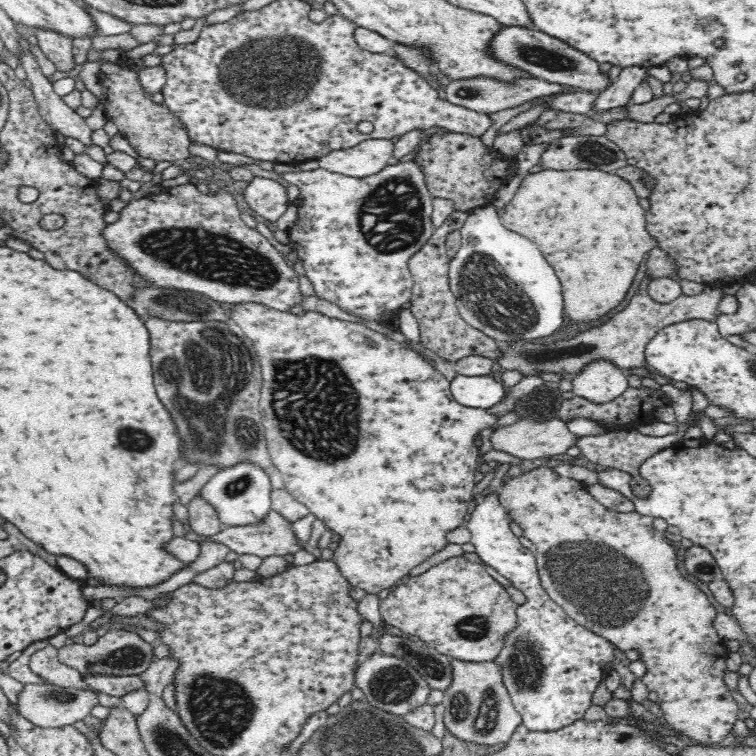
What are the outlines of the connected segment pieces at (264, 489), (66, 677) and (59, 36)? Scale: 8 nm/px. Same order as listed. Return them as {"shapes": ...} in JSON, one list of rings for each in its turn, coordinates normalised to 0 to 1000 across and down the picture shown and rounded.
{"shapes":[[[[317,611],[283,626],[263,648],[263,657],[283,671],[295,697],[336,696],[344,693],[358,675],[360,643],[352,623],[329,611]]],[[[63,853],[60,858],[48,861],[40,870],[40,884],[45,892],[62,899],[71,907],[82,910],[119,911],[110,901],[103,885],[82,878],[77,873],[77,858]]],[[[56,36],[40,37],[40,42],[50,52],[50,63],[74,86],[75,93],[98,90],[95,85],[95,53],[90,46]]]]}

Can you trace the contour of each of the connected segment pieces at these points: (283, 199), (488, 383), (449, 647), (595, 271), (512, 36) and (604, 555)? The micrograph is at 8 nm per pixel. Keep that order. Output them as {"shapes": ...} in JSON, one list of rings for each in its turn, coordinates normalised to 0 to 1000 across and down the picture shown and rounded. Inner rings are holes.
{"shapes":[[[[336,234],[323,253],[329,275],[340,286],[349,286],[357,294],[365,294],[382,270],[388,251],[360,235]]],[[[604,495],[597,508],[599,526],[619,540],[643,542],[661,533],[669,524],[669,513],[649,496],[608,497]]],[[[611,735],[595,737],[579,747],[569,750],[558,759],[549,762],[538,762],[532,770],[524,774],[521,780],[516,782],[511,791],[503,794],[501,796],[501,810],[504,811],[504,817],[508,823],[508,827],[521,828],[526,833],[532,833],[533,837],[540,840],[542,844],[549,844],[558,848],[565,856],[574,856],[579,862],[589,865],[590,868],[597,869],[598,872],[606,872],[619,876],[651,876],[656,874],[656,870],[661,868],[661,862],[667,857],[667,847],[669,841],[685,828],[685,813],[683,807],[685,804],[684,796],[680,796],[680,792],[675,788],[675,784],[669,782],[669,778],[665,774],[661,774],[659,769],[653,766],[644,755],[640,747],[635,747],[618,739],[614,739]]],[[[714,225],[702,231],[696,231],[685,245],[683,257],[675,263],[675,267],[665,272],[663,291],[669,302],[677,303],[680,307],[688,307],[693,312],[698,312],[706,323],[712,320],[714,331],[720,333],[722,344],[730,349],[733,360],[738,362],[741,380],[743,381],[743,393],[746,394],[746,417],[757,426],[780,427],[788,425],[798,418],[802,418],[811,407],[815,407],[828,393],[839,369],[841,368],[843,357],[854,335],[860,335],[869,325],[868,319],[854,303],[854,292],[852,286],[852,275],[844,269],[844,259],[836,245],[824,235],[812,231],[811,229],[791,226],[791,225]]],[[[667,33],[667,37],[653,48],[651,65],[660,79],[693,91],[693,94],[701,95],[701,99],[725,110],[757,114],[767,120],[786,123],[794,123],[810,111],[804,94],[798,95],[791,81],[778,75],[772,69],[762,66],[751,57],[712,41],[709,37]]],[[[713,616],[697,624],[677,630],[676,634],[659,646],[661,667],[669,673],[671,684],[675,690],[681,690],[688,696],[692,709],[696,710],[709,725],[713,731],[708,734],[713,766],[716,776],[722,786],[738,798],[754,816],[762,823],[774,828],[778,833],[799,843],[810,849],[815,856],[824,860],[836,860],[841,857],[847,861],[847,872],[852,872],[852,877],[857,880],[857,892],[849,897],[857,913],[869,915],[869,931],[876,939],[878,952],[892,967],[909,974],[910,978],[918,979],[922,985],[950,985],[955,983],[976,950],[976,933],[968,919],[966,910],[960,906],[955,889],[960,885],[958,870],[963,862],[960,861],[960,848],[948,840],[943,828],[943,817],[948,813],[947,807],[939,800],[937,791],[921,774],[913,771],[909,766],[902,766],[897,755],[897,741],[892,731],[890,722],[884,720],[884,714],[878,710],[877,704],[868,701],[862,692],[864,683],[854,683],[845,677],[815,677],[812,673],[803,673],[790,661],[786,661],[774,642],[754,634],[753,631],[741,630],[735,620]]]]}

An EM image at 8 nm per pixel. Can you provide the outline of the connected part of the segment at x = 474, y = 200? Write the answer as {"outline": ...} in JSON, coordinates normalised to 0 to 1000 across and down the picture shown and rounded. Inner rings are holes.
{"outline":[[[595,173],[577,175],[560,184],[548,210],[561,226],[561,238],[573,262],[599,265],[603,276],[619,280],[634,272],[648,271],[659,250],[673,239],[671,225],[677,217],[684,218],[681,210],[664,206],[653,198],[649,202],[643,200],[635,183]]]}

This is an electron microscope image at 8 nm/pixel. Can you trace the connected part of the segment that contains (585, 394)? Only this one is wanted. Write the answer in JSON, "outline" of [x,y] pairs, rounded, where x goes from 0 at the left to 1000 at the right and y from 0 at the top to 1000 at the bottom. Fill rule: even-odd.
{"outline":[[[786,476],[767,495],[758,496],[757,509],[762,525],[788,536],[815,530],[832,513],[823,488],[798,476]]]}

